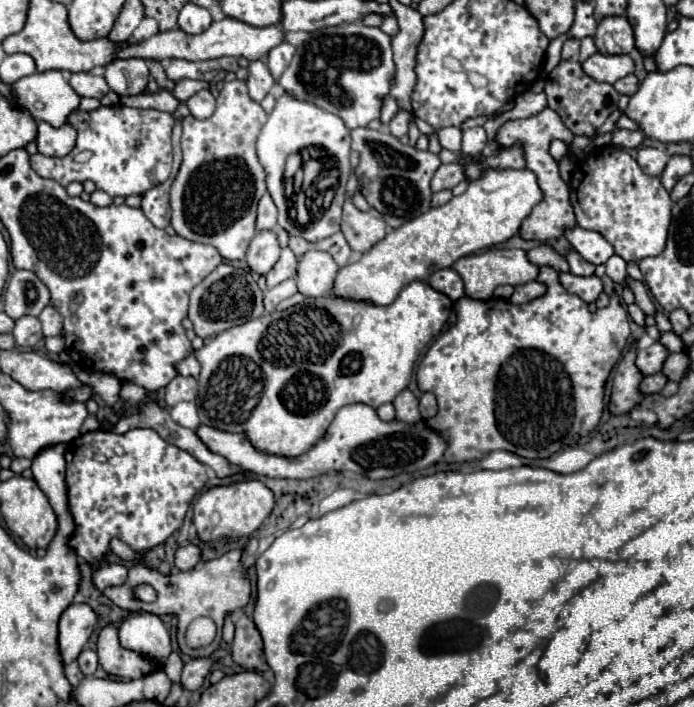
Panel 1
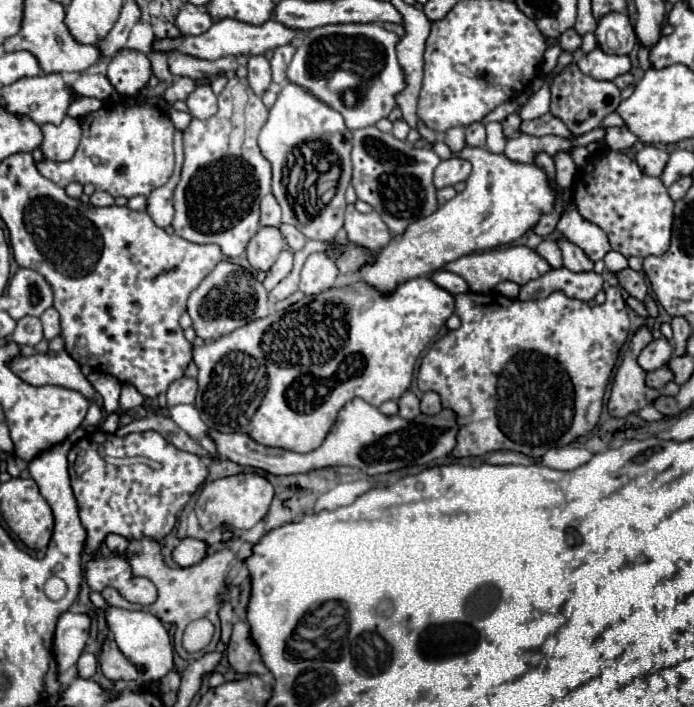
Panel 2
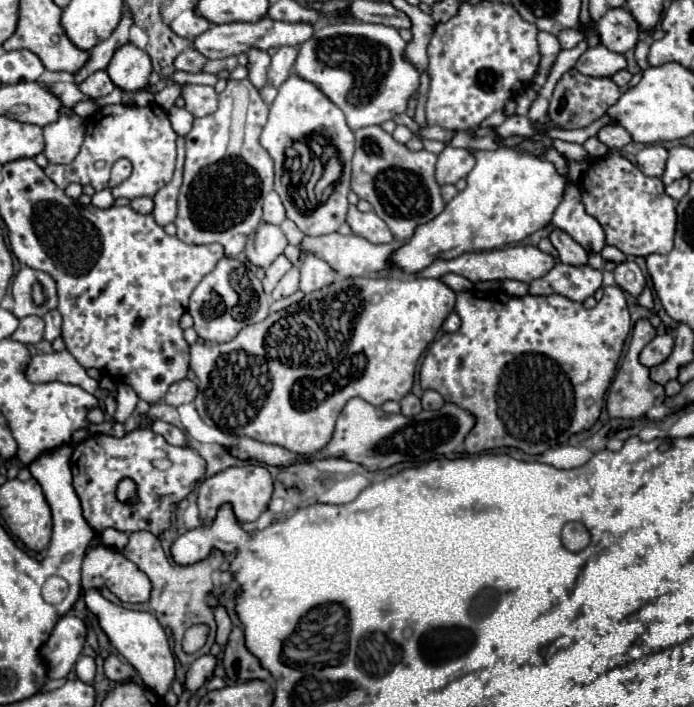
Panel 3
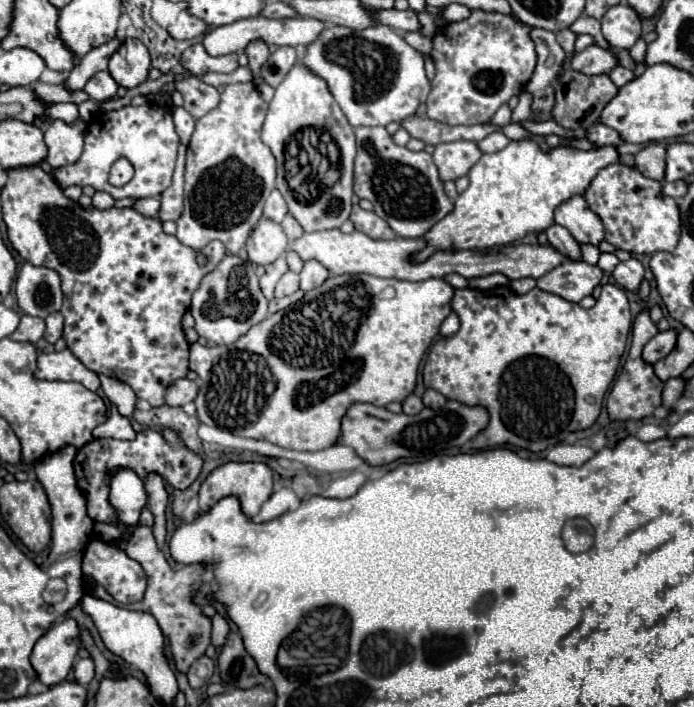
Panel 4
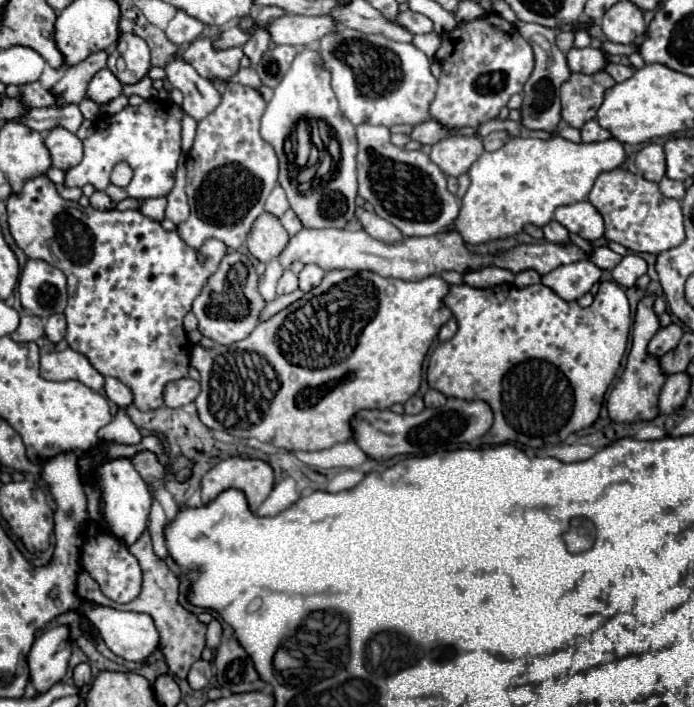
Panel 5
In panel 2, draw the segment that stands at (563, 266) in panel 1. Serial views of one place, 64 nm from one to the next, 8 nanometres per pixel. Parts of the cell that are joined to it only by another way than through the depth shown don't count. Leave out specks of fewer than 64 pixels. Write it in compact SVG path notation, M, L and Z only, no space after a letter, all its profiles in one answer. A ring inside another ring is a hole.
M542 240L542 242L538 244L536 252L538 252L540 256L544 256L552 268L560 268L560 266L562 266L562 254L560 254L560 248L556 246L556 242L552 242L552 240Z

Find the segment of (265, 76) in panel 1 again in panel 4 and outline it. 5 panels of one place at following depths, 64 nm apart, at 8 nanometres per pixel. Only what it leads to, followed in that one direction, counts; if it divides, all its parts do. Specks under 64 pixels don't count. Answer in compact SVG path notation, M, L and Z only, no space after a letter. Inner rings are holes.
M254 40L254 42L248 44L248 48L246 48L246 56L248 56L248 60L250 60L250 70L252 70L254 76L256 76L256 84L260 84L260 82L262 82L262 78L260 78L260 66L264 64L264 60L268 60L270 50L268 50L268 46L264 44L264 40Z

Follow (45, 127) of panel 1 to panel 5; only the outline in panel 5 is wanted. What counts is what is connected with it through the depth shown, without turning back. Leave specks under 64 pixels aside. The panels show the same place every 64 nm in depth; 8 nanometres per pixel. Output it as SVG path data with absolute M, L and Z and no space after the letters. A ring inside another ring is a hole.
M64 128L50 130L50 134L46 138L46 148L50 150L52 166L56 166L60 170L68 170L82 160L80 138L76 138L76 134L72 134Z

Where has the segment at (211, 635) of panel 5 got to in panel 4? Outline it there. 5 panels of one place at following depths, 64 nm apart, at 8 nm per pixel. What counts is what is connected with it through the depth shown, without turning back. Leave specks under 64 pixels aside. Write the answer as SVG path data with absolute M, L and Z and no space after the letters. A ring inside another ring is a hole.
M214 616L212 618L212 644L216 648L220 648L226 640L226 634L228 634L228 622L222 618L222 616Z

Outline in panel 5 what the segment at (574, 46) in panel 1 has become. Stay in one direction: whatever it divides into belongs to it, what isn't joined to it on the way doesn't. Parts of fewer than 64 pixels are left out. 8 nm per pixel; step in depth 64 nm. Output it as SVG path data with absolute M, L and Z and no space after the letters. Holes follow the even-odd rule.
M560 30L560 32L556 34L556 46L558 46L562 52L568 52L568 50L572 48L572 44L574 44L574 32L564 32L564 30Z

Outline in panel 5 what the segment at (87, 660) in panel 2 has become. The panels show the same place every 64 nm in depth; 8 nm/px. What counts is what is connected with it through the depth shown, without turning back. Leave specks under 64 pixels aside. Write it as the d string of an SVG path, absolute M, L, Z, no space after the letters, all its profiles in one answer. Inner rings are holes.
M78 664L78 666L74 668L74 674L72 674L72 678L74 678L74 686L78 686L78 688L84 688L84 686L88 686L88 684L90 684L90 680L92 680L90 666L88 666L88 664Z

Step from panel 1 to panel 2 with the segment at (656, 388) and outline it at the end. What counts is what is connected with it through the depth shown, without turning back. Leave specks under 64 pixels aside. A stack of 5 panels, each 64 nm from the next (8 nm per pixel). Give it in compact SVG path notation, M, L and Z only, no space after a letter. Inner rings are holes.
M664 366L664 368L658 368L658 370L652 370L652 372L648 372L648 376L646 376L646 384L650 386L650 388L664 388L664 384L666 382L670 382L670 380L674 380L674 374L672 374L672 370L668 368L668 366Z

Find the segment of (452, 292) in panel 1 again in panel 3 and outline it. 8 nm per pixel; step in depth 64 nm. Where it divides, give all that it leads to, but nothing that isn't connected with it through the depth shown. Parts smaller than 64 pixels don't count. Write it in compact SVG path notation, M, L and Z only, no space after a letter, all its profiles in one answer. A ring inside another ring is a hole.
M446 274L440 278L446 286L450 286L454 292L462 292L462 290L472 290L472 282L466 280L464 276L460 274Z

